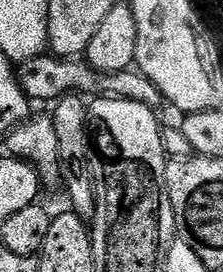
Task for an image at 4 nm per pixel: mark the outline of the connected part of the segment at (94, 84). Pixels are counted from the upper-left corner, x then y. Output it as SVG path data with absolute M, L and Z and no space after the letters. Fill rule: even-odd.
M46 52L20 63L16 67L16 71L23 92L34 103L49 102L48 104L53 104L57 99L65 98L69 94L93 96L98 92L107 98L135 100L139 104L147 104L154 108L160 107L163 102L159 88L155 88L155 84L151 84L151 80L147 80L147 76L136 68L121 70L118 74L102 74L87 60L59 58Z

